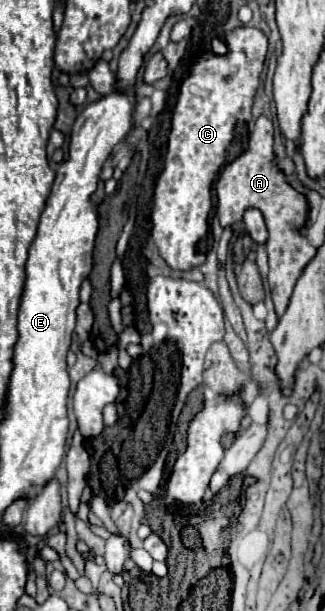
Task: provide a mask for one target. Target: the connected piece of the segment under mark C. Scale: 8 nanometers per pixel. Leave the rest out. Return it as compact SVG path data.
M239 26L225 34L223 40L229 52L225 56L203 52L181 84L181 94L173 110L165 166L155 184L151 236L171 270L187 272L207 260L207 254L199 250L199 242L209 232L207 220L213 208L211 184L225 162L235 124L239 120L251 120L251 106L267 56L269 38L259 28Z

